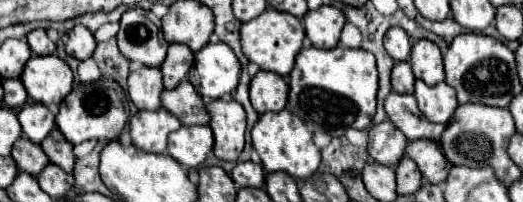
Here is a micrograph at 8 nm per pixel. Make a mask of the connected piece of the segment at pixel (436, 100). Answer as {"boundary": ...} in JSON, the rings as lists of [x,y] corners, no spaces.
{"boundary":[[[416,80],[416,100],[420,112],[430,120],[438,124],[448,124],[458,100],[456,100],[456,90],[448,86],[446,82],[440,82],[438,86],[426,86],[422,80]]]}

